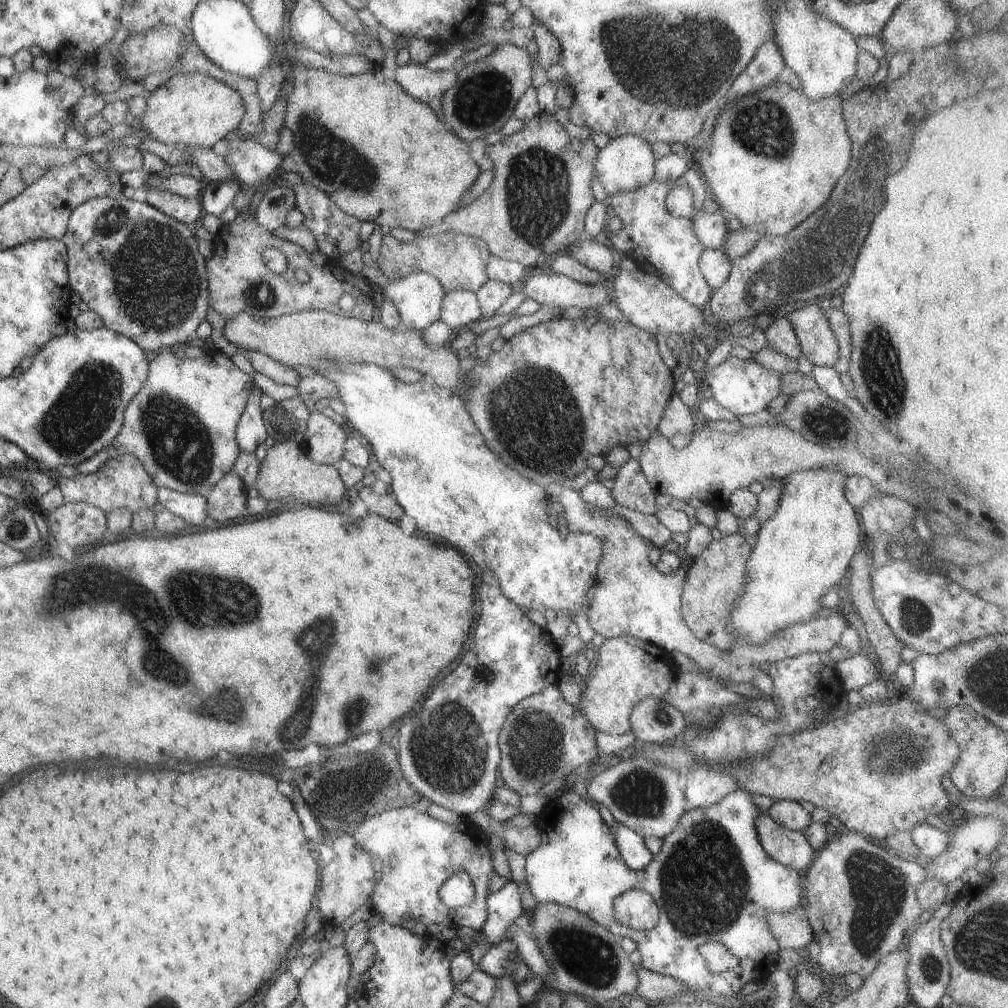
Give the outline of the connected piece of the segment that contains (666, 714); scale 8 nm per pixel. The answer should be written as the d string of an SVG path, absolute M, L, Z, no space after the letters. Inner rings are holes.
M660 697L641 699L629 715L630 730L637 740L658 745L668 744L683 730L683 713Z

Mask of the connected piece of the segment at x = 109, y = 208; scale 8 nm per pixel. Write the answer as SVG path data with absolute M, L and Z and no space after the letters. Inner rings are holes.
M123 196L93 197L84 203L72 208L68 216L64 235L60 238L66 248L66 267L68 272L68 285L70 290L77 292L80 299L85 302L89 311L93 311L102 320L102 326L107 330L123 335L132 340L147 356L157 354L157 350L169 348L169 346L180 344L185 345L191 338L193 331L205 320L207 310L208 288L206 287L206 274L204 269L205 259L197 251L196 237L193 230L186 224L172 219L166 214L160 213L156 208L147 203L140 203Z

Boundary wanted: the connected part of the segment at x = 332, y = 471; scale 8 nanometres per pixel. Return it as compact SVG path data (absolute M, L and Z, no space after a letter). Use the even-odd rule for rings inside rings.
M293 441L275 443L258 464L253 486L258 495L266 501L283 500L304 504L305 507L325 506L337 504L345 494L343 483L334 465L320 465L309 460L302 452L300 444Z

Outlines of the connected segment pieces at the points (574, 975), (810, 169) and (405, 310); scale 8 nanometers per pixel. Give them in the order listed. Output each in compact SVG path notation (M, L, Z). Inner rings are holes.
M554 902L535 903L531 912L524 914L531 927L531 936L538 951L550 968L544 978L545 987L562 994L582 995L601 1004L606 1000L613 1000L620 994L633 995L638 983L636 968L628 959L628 954L620 947L617 935L611 934L600 924L593 922L588 916Z
M778 78L773 83L766 84L761 88L755 89L749 94L733 97L724 105L721 105L716 112L709 114L708 133L704 145L689 156L690 162L699 170L703 180L706 182L708 194L711 194L713 200L718 204L719 210L723 212L727 218L737 218L741 226L747 229L753 229L760 235L781 236L793 230L801 221L804 221L811 212L815 212L821 204L823 204L831 188L835 186L837 178L845 172L845 168L849 166L851 160L850 140L844 127L842 119L842 110L840 107L842 98L840 95L831 95L818 99L810 99L805 96L799 89L789 86Z
M414 272L383 284L382 294L395 305L402 328L420 331L439 318L445 292L430 274Z

